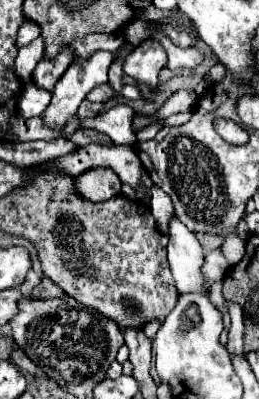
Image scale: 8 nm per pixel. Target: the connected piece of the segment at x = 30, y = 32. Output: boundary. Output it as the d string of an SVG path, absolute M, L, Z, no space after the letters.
M26 19L26 23L20 27L20 31L18 31L18 45L22 47L22 45L28 45L32 39L36 39L38 37L38 25L36 23L30 23L28 19Z

